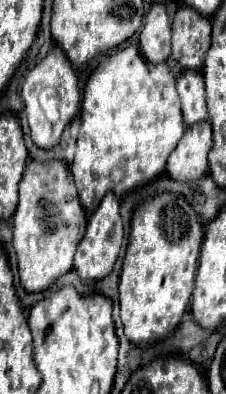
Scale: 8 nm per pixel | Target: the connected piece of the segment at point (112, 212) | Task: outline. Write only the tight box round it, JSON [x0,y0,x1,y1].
[74,195,124,281]

